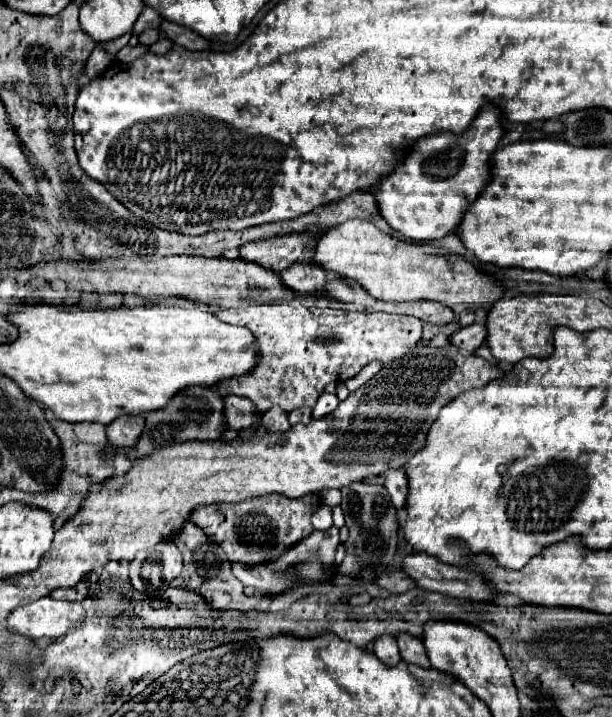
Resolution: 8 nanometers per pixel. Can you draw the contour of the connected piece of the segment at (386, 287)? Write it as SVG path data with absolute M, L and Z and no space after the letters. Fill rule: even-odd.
M364 220L364 228L358 230L356 226L356 250L340 250L340 248L330 248L324 246L322 242L316 244L312 250L314 262L324 266L326 270L332 270L344 278L356 280L364 290L368 290L370 296L378 300L390 300L390 302L408 302L408 300L436 300L442 302L444 306L454 306L454 304L486 304L486 302L496 302L504 286L502 282L494 280L492 276L480 272L474 264L470 264L464 256L446 252L444 248L436 248L430 244L418 244L418 242L402 242L396 240L384 232L380 232L372 222Z

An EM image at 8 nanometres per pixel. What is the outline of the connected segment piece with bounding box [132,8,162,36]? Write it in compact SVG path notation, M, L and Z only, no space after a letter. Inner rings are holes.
M146 8L146 10L140 14L140 18L136 20L136 24L134 24L134 28L132 28L132 34L138 36L138 34L144 32L146 28L158 28L160 22L162 22L162 16L160 16L154 8Z

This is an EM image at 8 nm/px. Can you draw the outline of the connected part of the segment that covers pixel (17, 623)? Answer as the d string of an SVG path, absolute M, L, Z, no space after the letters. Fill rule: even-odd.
M42 596L36 602L18 606L8 616L8 630L30 640L60 638L70 628L76 628L84 618L84 608L78 602L62 602Z

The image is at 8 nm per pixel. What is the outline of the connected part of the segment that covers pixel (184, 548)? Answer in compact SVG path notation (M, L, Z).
M186 522L180 530L180 534L174 536L174 544L178 546L180 552L190 552L190 550L200 550L202 544L206 544L208 538L202 534L200 528L196 528L196 524Z

